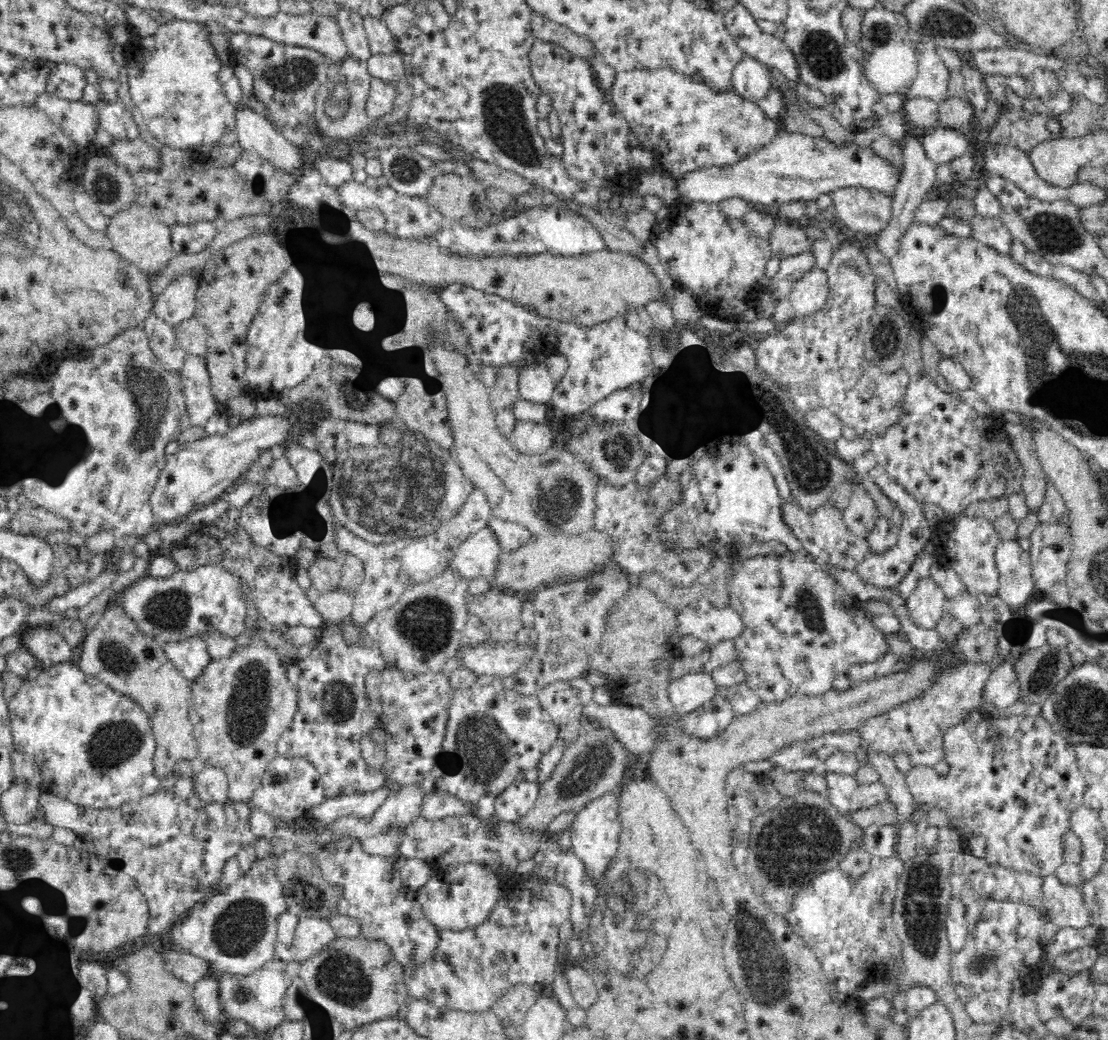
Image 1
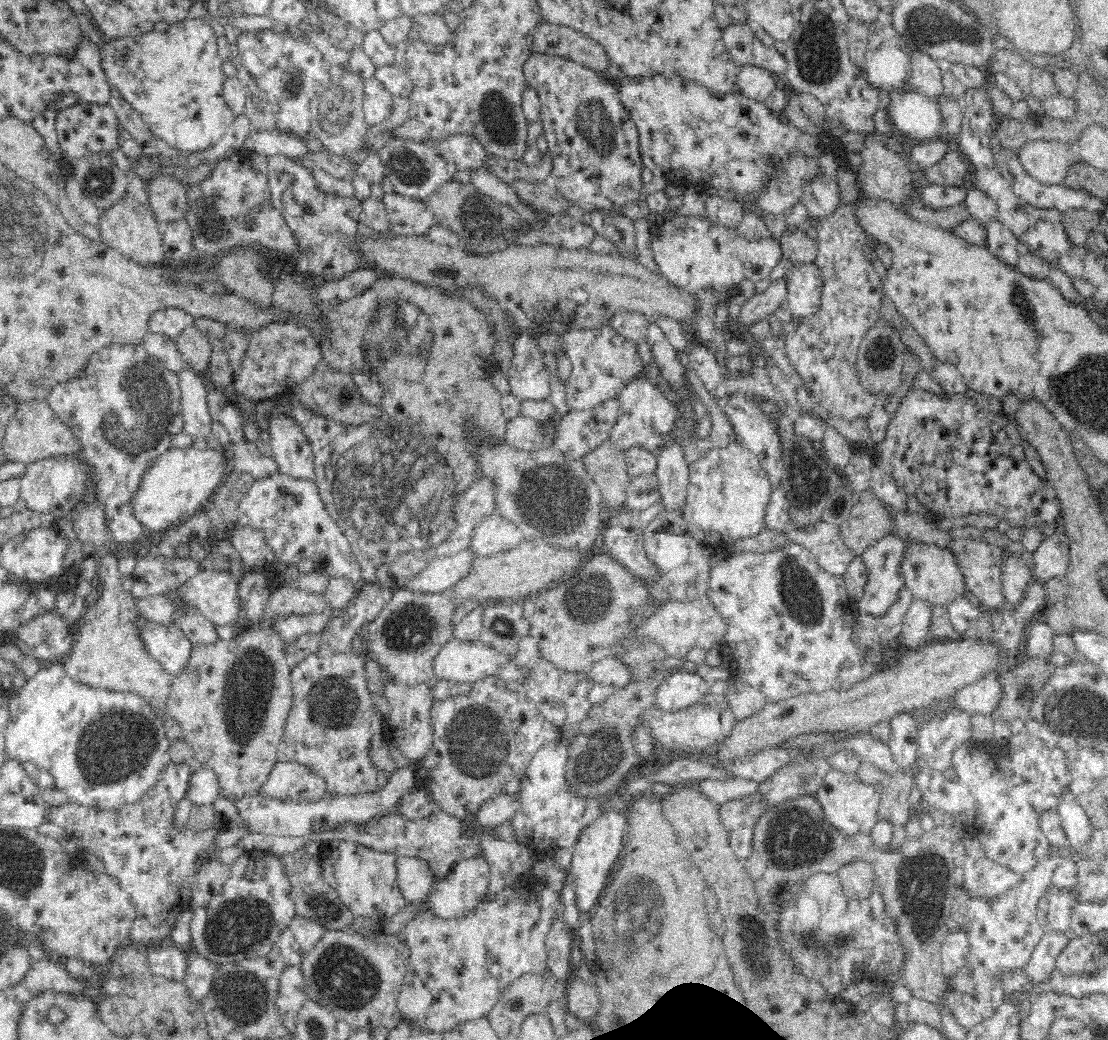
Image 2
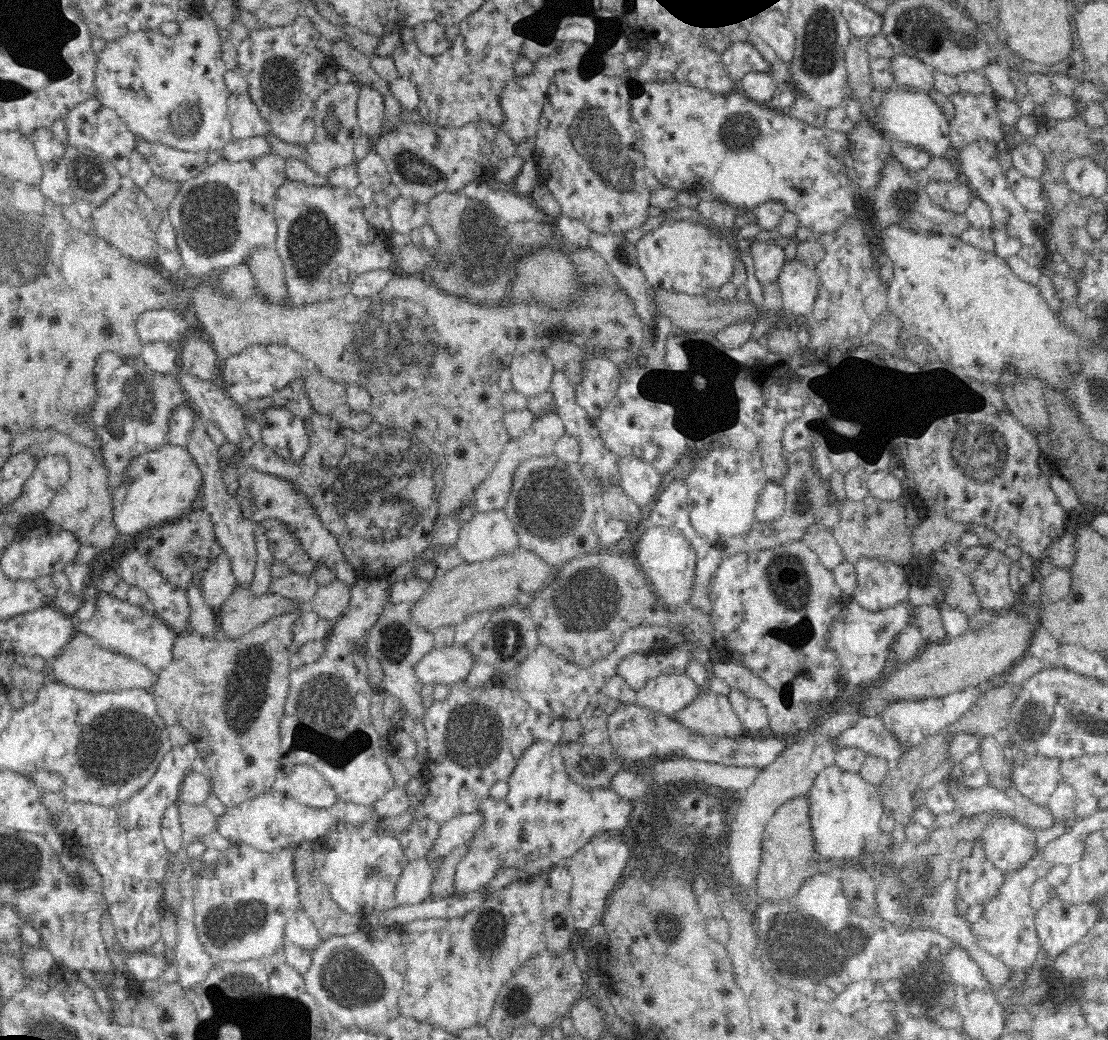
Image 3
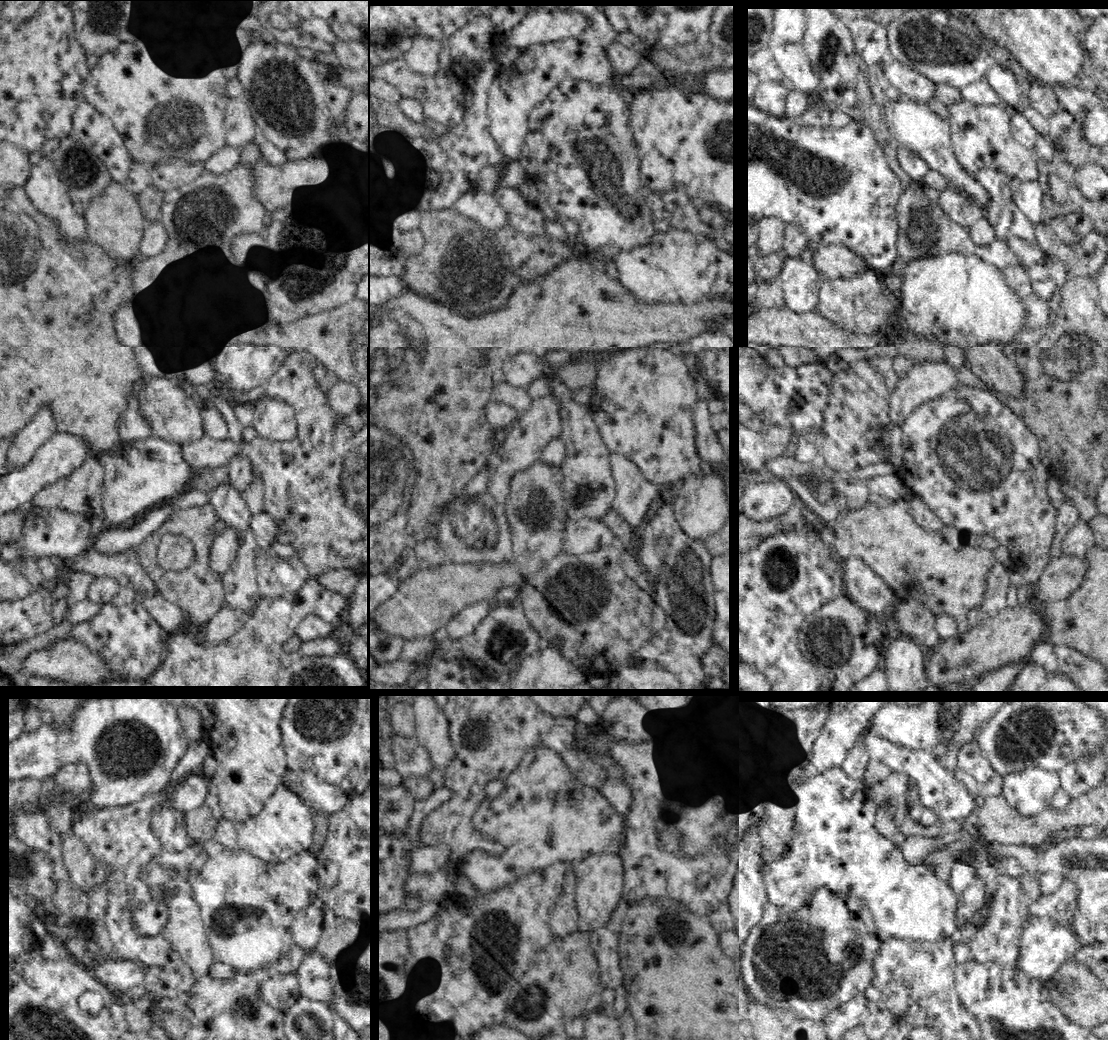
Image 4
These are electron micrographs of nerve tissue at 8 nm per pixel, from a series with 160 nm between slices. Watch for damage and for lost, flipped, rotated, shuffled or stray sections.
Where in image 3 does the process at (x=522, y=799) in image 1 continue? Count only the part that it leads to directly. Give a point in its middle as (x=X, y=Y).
(x=457, y=832)

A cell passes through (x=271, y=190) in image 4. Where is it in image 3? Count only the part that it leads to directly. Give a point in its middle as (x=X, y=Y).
(x=336, y=125)

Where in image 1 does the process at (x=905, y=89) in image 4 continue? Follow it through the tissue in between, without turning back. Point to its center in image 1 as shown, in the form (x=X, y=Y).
(x=932, y=80)

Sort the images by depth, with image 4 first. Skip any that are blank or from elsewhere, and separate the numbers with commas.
4, 3, 2, 1

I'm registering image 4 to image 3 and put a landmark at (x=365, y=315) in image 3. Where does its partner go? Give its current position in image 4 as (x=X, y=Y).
(x=363, y=315)

